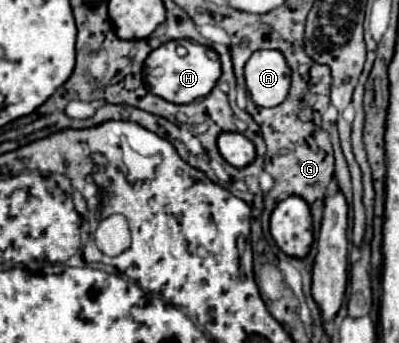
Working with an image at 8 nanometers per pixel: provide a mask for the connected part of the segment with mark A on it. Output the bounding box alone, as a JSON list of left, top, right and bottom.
[244,49,292,107]

